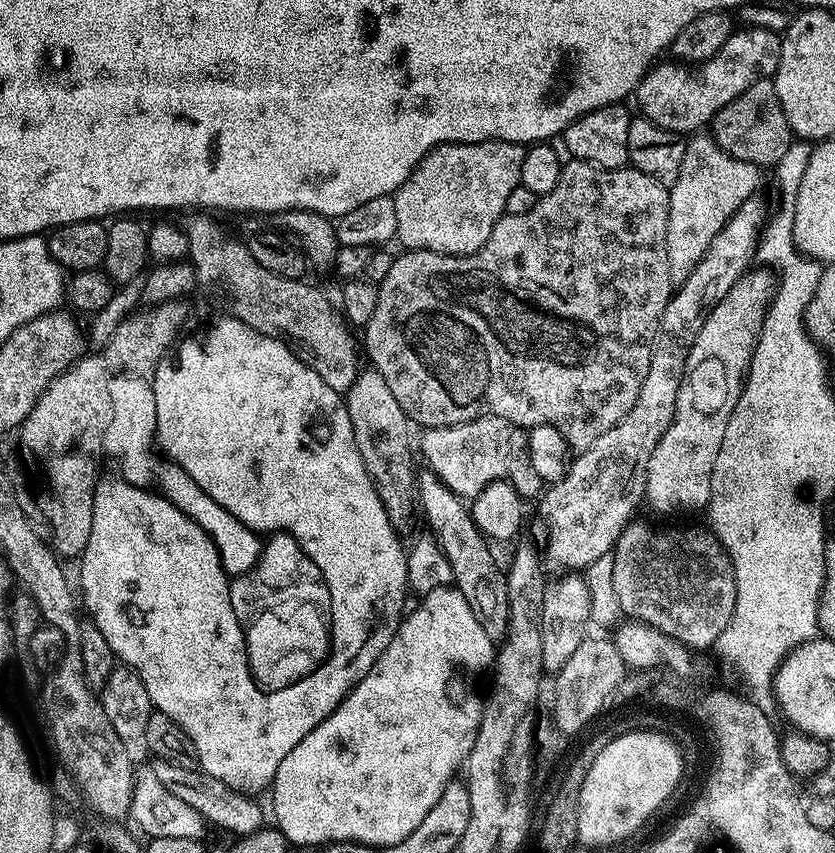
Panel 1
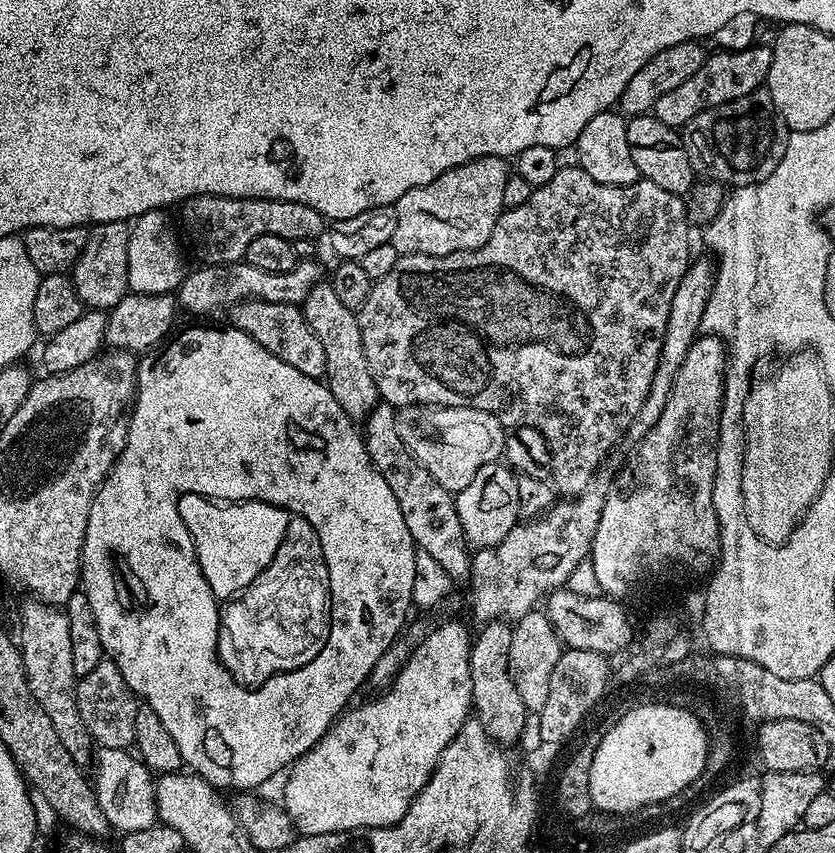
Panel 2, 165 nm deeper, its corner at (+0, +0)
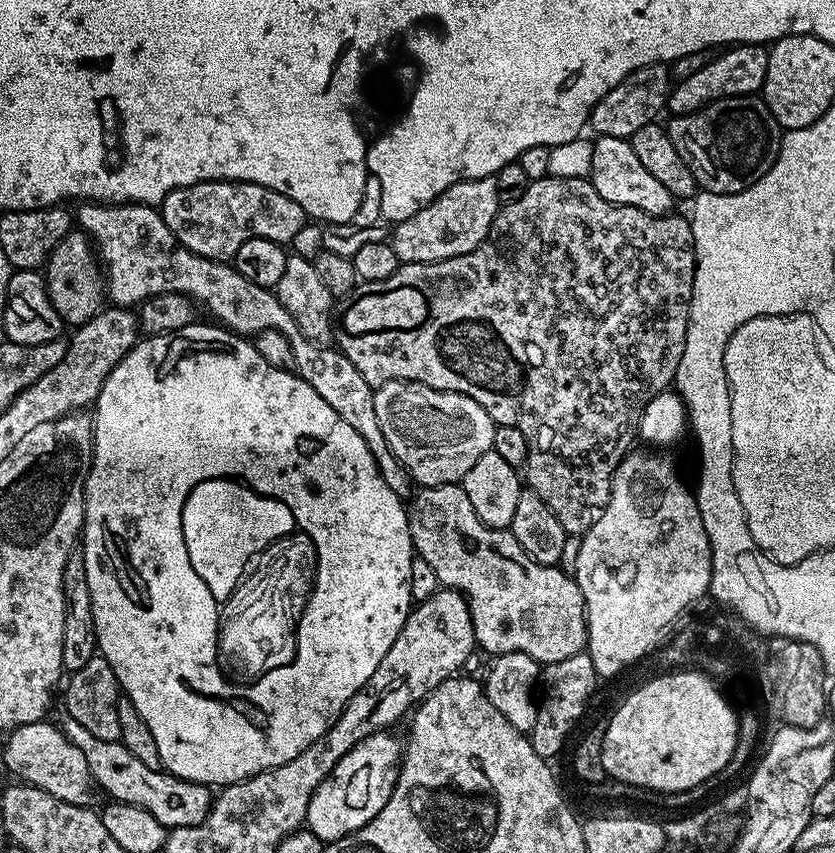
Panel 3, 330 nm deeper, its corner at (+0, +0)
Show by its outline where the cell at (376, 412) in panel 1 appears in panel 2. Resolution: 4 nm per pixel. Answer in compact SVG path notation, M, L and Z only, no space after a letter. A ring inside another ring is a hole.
M321 282L310 290L305 298L302 311L310 330L322 342L322 350L326 352L326 370L324 376L330 394L342 406L344 413L354 422L360 422L376 407L380 400L380 392L374 382L374 374L370 374L370 362L366 362L366 350L362 350L362 334L356 324L356 312L342 306L338 294L334 294L331 283Z

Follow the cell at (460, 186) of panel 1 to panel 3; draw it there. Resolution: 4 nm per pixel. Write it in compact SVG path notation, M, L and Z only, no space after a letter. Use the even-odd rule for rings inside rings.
M495 176L477 180L459 180L418 214L399 221L390 235L394 254L401 264L433 264L446 258L458 258L472 252L486 238L502 205Z

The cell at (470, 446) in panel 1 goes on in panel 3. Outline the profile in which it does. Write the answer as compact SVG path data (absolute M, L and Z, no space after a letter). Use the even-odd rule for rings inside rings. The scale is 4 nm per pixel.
M391 380L375 389L374 414L378 414L378 426L382 426L382 434L394 458L402 462L408 475L420 488L460 484L464 476L470 474L470 466L474 466L482 454L493 451L496 421L490 418L485 408L474 402L474 398L457 392L425 388L413 380Z

